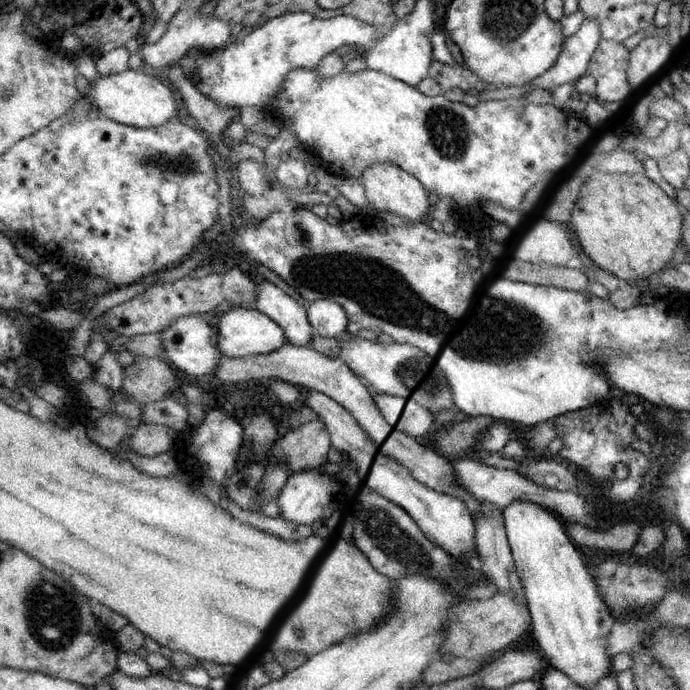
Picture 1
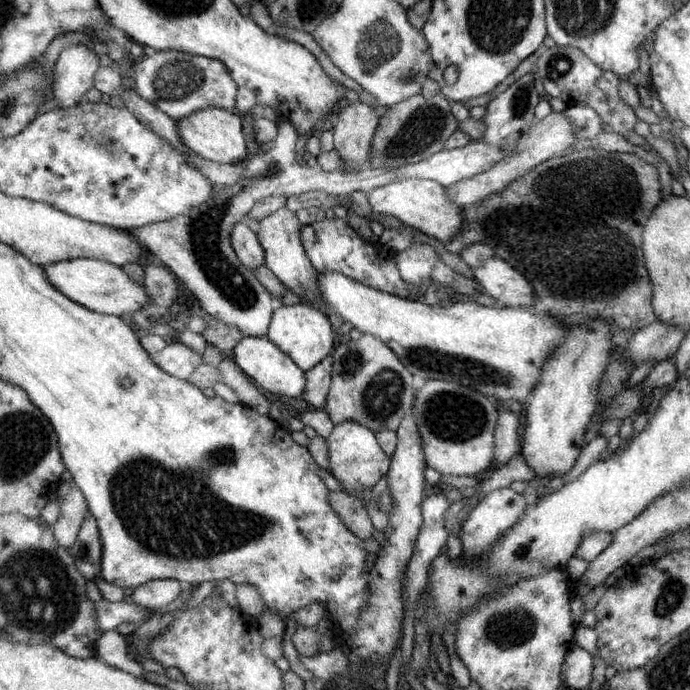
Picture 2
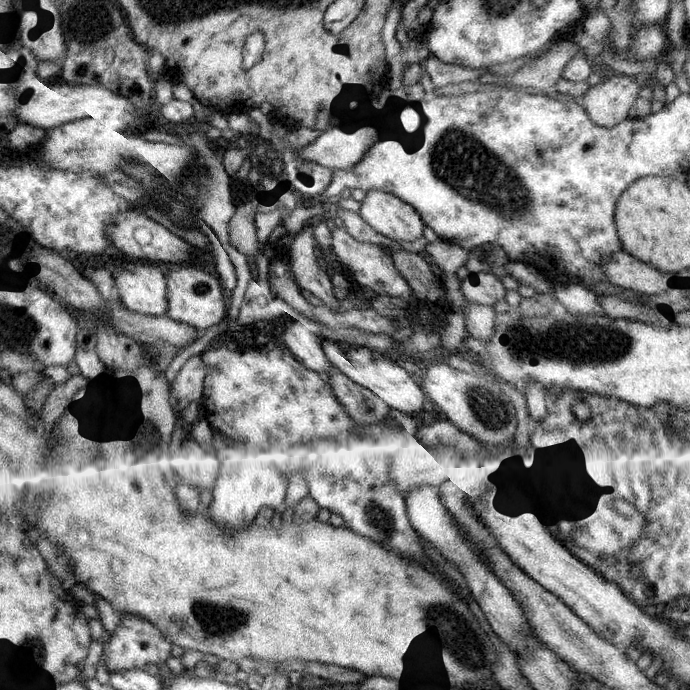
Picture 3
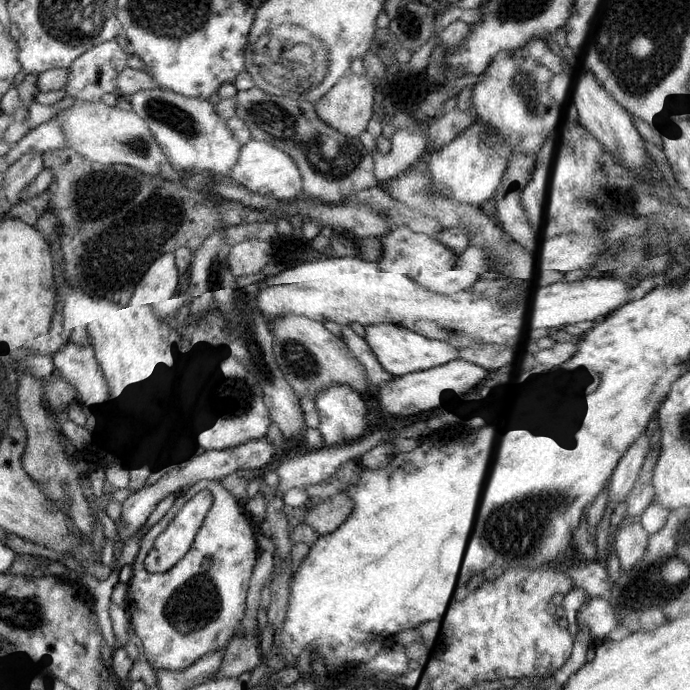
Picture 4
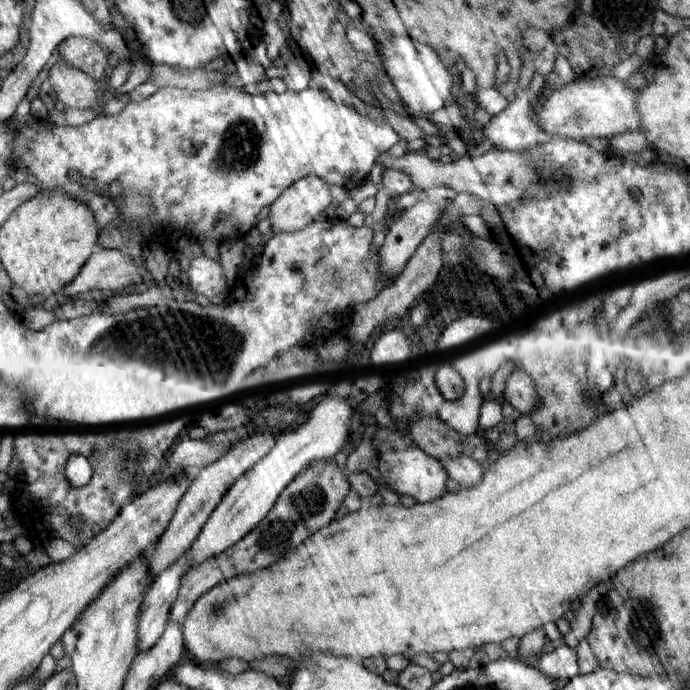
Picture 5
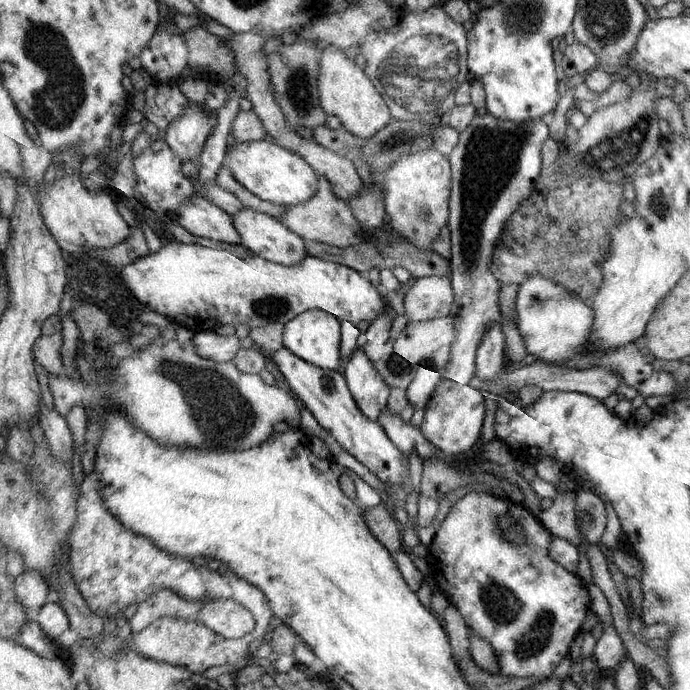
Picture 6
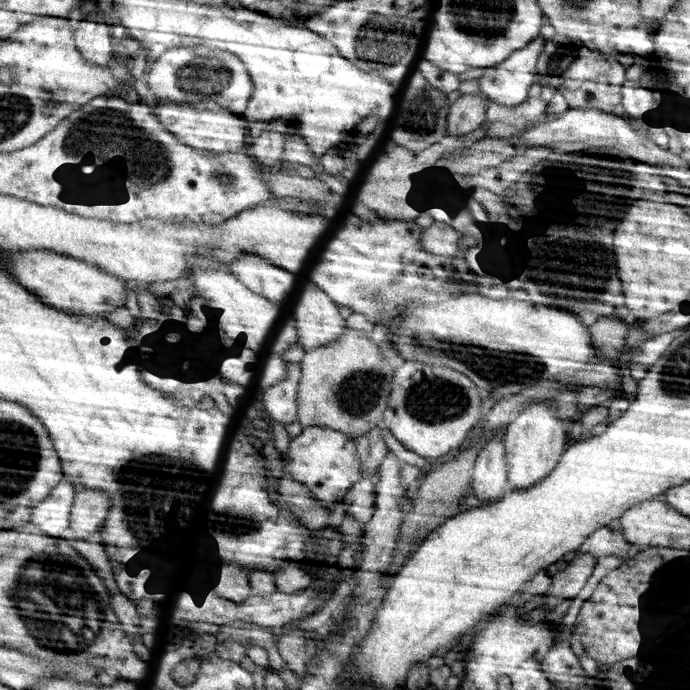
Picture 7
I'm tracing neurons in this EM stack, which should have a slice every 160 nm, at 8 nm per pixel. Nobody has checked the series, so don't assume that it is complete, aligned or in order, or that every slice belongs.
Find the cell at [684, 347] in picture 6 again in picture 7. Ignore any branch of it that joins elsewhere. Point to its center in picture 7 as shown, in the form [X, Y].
[656, 256]

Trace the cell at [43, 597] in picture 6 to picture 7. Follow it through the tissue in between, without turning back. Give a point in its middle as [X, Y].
[90, 506]

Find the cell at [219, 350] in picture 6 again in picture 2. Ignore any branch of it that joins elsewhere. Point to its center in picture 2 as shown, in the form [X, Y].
[176, 359]

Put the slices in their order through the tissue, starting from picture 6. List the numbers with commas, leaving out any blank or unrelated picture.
6, 4, 2, 7, 1, 5, 3

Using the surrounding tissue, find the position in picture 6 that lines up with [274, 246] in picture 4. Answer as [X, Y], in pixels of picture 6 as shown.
[414, 276]

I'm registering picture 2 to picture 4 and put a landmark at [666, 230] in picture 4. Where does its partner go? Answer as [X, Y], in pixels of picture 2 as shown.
[11, 209]

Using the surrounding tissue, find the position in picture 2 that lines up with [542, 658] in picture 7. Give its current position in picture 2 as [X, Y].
[548, 665]

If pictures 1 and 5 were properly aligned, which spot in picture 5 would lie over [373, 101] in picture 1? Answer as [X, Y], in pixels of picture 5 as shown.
[320, 104]

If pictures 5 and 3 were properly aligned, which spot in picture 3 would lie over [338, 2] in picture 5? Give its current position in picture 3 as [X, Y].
[351, 10]

